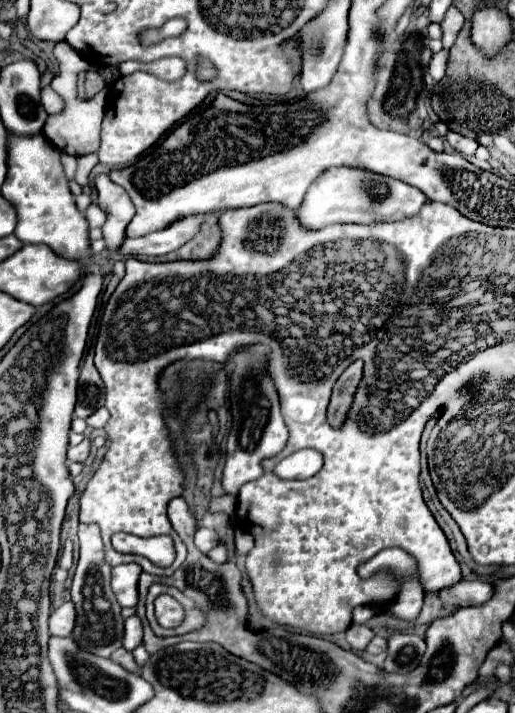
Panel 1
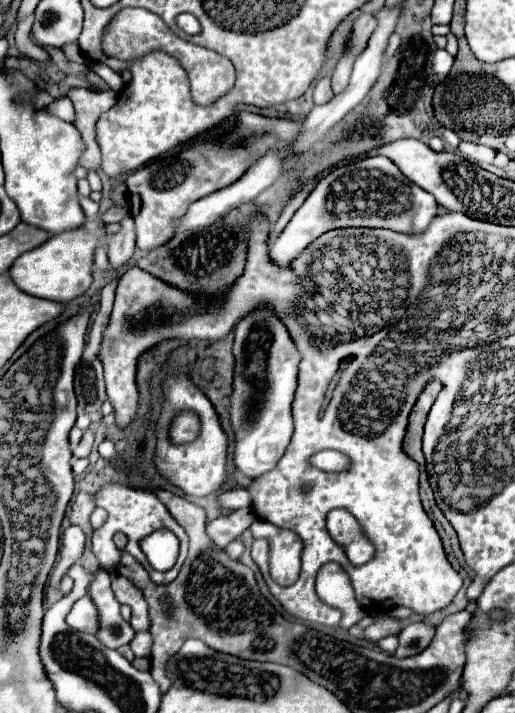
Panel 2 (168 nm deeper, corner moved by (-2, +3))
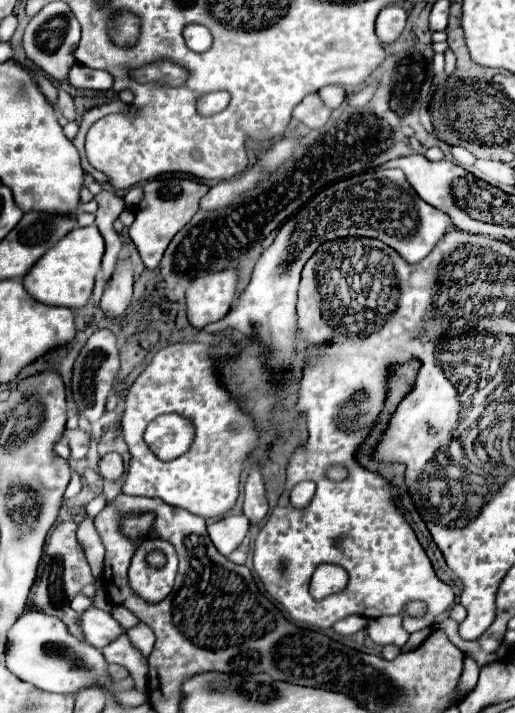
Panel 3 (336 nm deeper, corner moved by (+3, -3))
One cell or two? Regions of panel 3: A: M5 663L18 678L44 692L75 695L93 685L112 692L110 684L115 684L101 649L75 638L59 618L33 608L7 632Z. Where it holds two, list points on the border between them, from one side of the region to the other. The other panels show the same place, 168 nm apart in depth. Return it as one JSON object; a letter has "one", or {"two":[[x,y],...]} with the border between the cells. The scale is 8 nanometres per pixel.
{"A":"one"}

